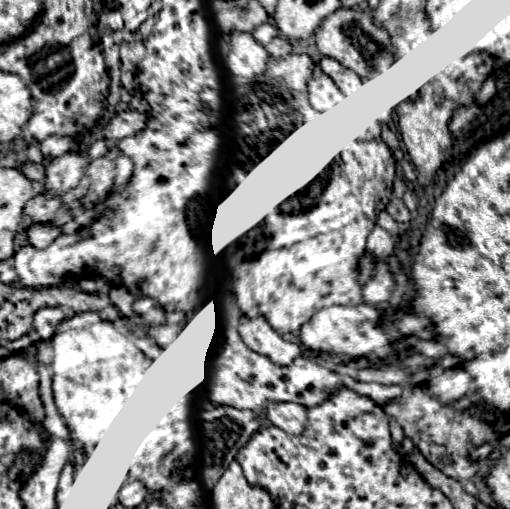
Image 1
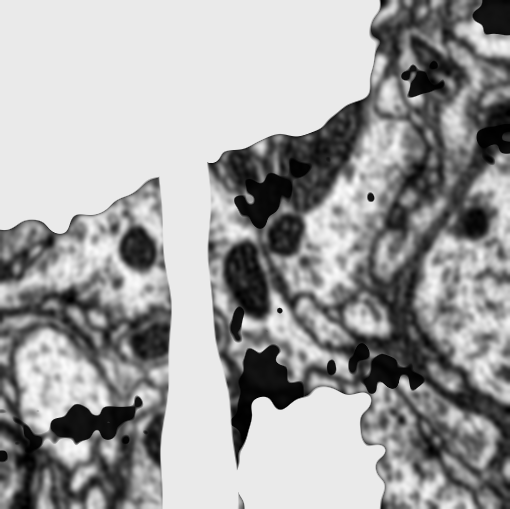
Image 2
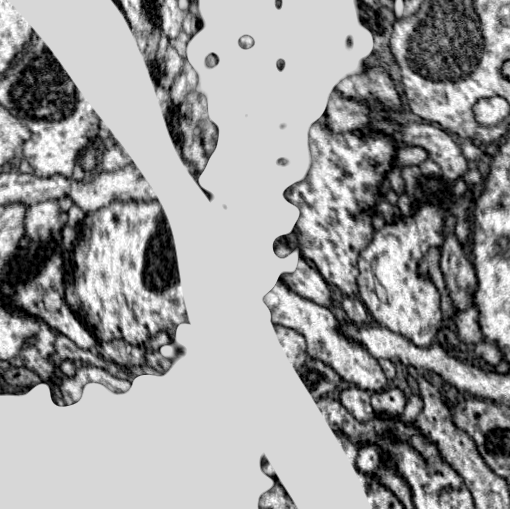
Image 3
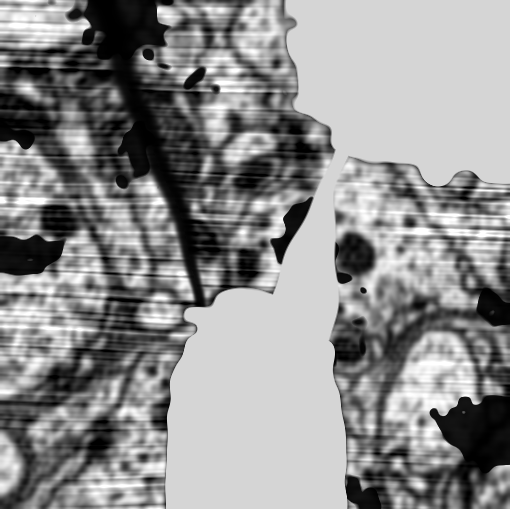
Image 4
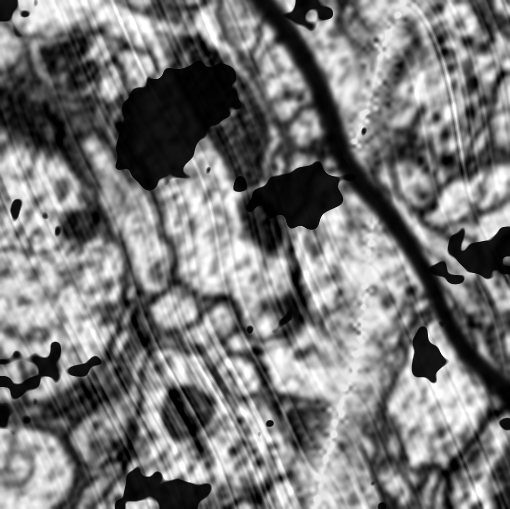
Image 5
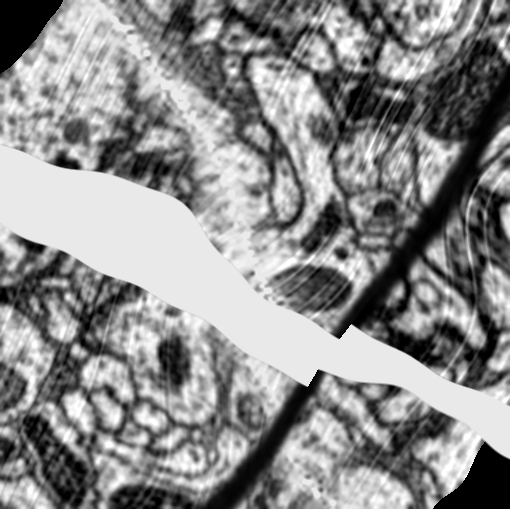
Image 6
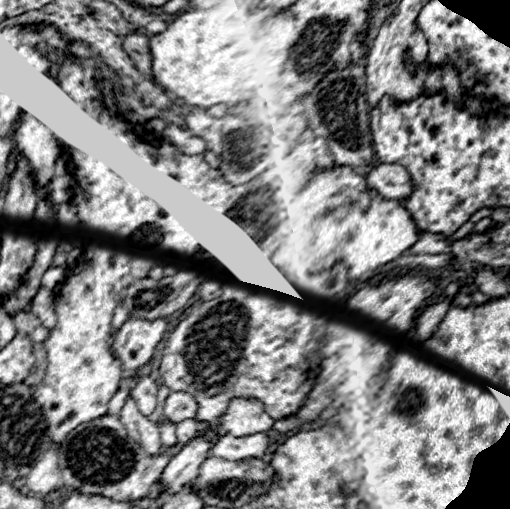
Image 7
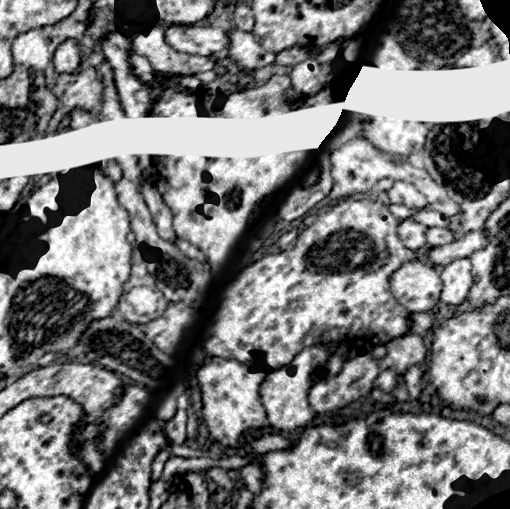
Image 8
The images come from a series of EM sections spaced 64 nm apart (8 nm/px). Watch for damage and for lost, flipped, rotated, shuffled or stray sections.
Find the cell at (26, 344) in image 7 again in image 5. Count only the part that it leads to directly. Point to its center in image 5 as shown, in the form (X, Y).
(377, 0)

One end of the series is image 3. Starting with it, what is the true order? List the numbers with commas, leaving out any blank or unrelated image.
3, 6, 8, 7, 1, 2, 4, 5

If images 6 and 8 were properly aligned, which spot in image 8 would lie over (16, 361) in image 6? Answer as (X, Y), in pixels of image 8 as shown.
(476, 343)

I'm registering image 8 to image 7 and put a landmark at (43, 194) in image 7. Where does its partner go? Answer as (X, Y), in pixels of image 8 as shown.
(210, 65)

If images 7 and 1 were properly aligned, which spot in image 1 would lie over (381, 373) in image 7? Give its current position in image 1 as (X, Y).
(422, 242)

